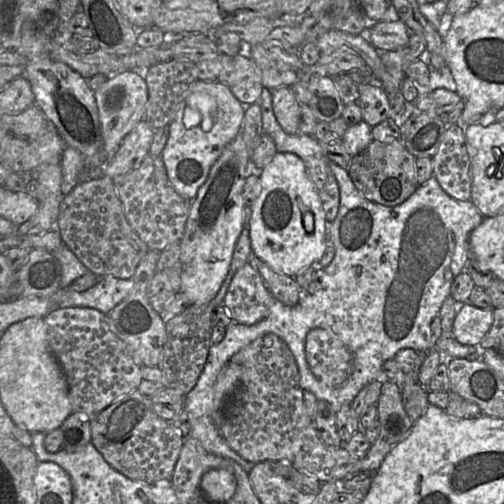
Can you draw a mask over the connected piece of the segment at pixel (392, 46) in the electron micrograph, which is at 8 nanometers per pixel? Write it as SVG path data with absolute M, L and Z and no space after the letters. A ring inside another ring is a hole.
M402 20L370 23L367 40L375 49L398 50L409 42L410 31Z

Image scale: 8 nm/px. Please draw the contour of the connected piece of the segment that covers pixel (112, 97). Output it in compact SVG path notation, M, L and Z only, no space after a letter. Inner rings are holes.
M124 71L108 77L107 81L95 91L106 162L118 150L124 137L139 121L144 119L148 102L148 87L142 72Z

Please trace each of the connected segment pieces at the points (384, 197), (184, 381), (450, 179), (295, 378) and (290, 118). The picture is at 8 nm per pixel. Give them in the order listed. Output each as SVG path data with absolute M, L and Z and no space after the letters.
M398 139L383 143L372 140L351 158L348 174L365 198L386 206L396 206L409 198L419 186L416 179L416 158Z
M244 223L244 228L235 245L229 272L224 282L222 283L216 297L212 299L210 302L205 303L205 304L191 305L184 312L172 318L166 319L166 342L164 345L162 359L158 366L162 370L162 373L164 376L164 385L166 388L178 390L180 391L181 394L186 395L196 385L204 369L205 363L207 361L209 349L211 346L211 332L212 332L212 328L214 327L212 326L213 312L217 306L223 305L224 297L228 291L228 288L230 286L230 283L234 275L242 266L245 265L245 263L248 262L251 252L252 250L251 250L251 240L250 240L250 235L249 235L249 227L248 225L246 225L245 227L245 223Z
M447 126L441 144L432 157L432 166L432 175L449 196L461 201L471 199L471 163L461 126Z
M273 333L263 334L230 361L242 366L244 372L241 389L231 398L220 431L235 452L250 463L289 462L297 471L313 475L321 483L343 481L359 472L360 458L353 457L344 446L329 446L320 439L304 403L297 364L281 338Z
M279 87L271 90L272 107L274 115L288 134L299 132L300 104L297 101L291 87Z

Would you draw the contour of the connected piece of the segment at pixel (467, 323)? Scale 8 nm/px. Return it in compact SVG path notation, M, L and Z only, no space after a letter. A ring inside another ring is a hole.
M465 303L455 316L452 337L463 345L479 345L492 326L494 309Z

